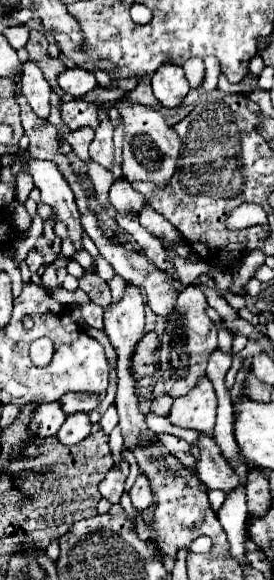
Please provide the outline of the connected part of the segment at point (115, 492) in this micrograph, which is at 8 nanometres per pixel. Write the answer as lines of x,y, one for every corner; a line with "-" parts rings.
120,461
116,463
116,467
112,471
106,473
104,481
100,483
100,493
104,499
108,499
110,503
118,503
122,493
124,493
124,483
126,483
126,477
128,477
128,463
126,461

